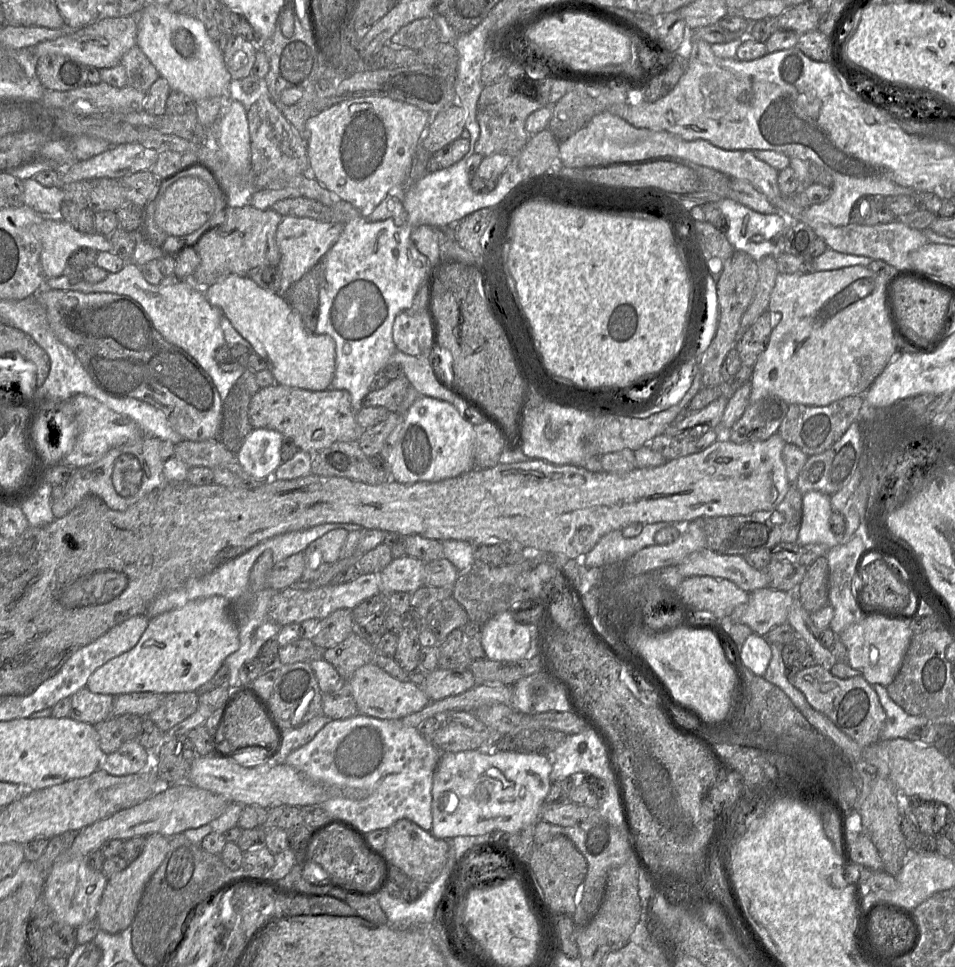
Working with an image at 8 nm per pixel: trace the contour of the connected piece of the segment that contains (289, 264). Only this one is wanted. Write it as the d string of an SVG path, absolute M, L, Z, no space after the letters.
M283 217L276 231L276 242L280 250L282 264L280 293L288 290L323 259L338 241L344 228L345 224L343 223L325 223L307 217Z

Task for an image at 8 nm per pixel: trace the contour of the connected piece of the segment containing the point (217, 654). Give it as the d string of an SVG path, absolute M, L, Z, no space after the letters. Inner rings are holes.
M212 596L207 598L201 598L193 600L181 608L174 609L163 614L160 614L156 617L153 617L149 620L147 628L143 635L141 636L138 643L129 651L112 658L104 665L96 669L92 675L89 677L86 688L93 693L97 694L107 694L111 696L118 696L121 694L129 694L136 692L152 692L152 693L161 693L161 694L171 694L179 692L193 692L197 691L199 687L208 682L222 666L225 659L240 647L239 639L239 628L234 623L230 616L230 607L231 602L222 596Z

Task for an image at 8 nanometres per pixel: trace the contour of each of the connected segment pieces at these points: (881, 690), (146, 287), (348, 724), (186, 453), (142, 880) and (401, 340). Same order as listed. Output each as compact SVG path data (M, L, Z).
M880 684L872 686L886 714L886 720L878 741L906 738L911 730L919 730L920 727L931 723L931 720L926 717L912 716L906 713L890 698L886 687Z
M186 249L175 259L175 277L179 281L168 281L158 286L150 285L144 279L140 267L133 262L125 263L121 271L108 273L107 277L98 283L80 280L71 284L71 279L65 274L59 277L47 278L44 288L58 290L73 290L83 293L114 293L128 296L137 301L147 313L149 321L160 336L169 344L174 345L191 357L209 374L216 386L220 398L224 401L236 381L241 377L247 366L240 366L234 371L224 372L214 359L215 351L226 344L221 328L221 312L207 300L202 288L196 286L191 278L200 265L200 257L196 250Z
M356 714L346 719L330 720L307 744L292 751L284 763L310 780L331 788L354 788L363 792L363 798L351 800L332 797L321 803L330 820L354 825L364 835L374 830L387 830L396 821L408 819L420 828L432 828L432 782L441 753L426 740L418 728L410 727L401 720L383 720Z
M217 439L200 442L182 440L175 444L174 450L175 455L189 468L204 466L213 469L237 459L237 454L229 451Z
M161 834L146 837L142 853L122 871L108 877L107 885L97 908L100 929L116 934L128 928L134 920L144 889L154 872L164 860L169 849L169 838Z
M427 306L422 312L398 314L393 324L393 340L397 350L408 355L430 355L433 331Z

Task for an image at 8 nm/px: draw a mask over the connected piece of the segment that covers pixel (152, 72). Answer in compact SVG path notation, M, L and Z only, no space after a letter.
M137 45L123 55L121 64L125 67L127 86L140 92L147 93L160 77L155 66Z

